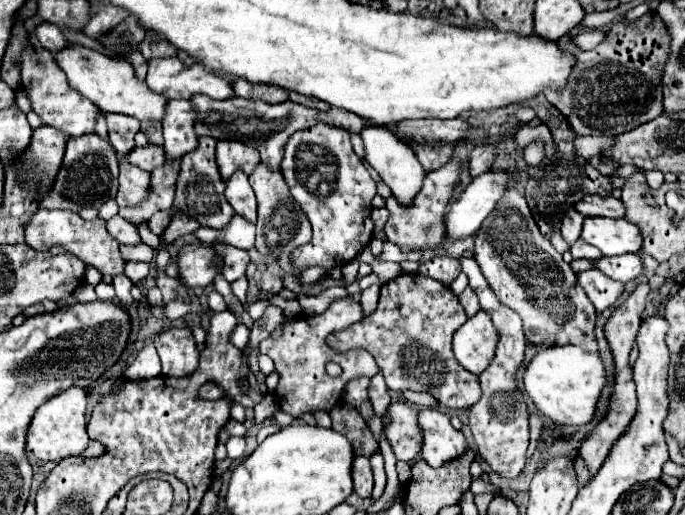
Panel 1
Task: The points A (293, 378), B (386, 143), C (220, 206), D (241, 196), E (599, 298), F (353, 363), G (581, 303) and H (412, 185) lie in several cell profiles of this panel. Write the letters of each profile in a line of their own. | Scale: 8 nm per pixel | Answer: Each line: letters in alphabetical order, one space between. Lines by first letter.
A F
B H
C
D
E
G

